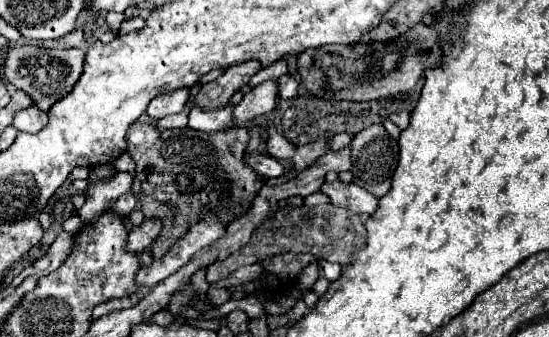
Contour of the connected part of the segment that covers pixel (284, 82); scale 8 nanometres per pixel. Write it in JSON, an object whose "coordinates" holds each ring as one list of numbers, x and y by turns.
{"coordinates":[[291,74,281,76,281,78,277,80,277,86,279,86,277,98,281,98,281,100,289,100,289,98,293,98,293,96,297,94,297,80,295,80]]}

